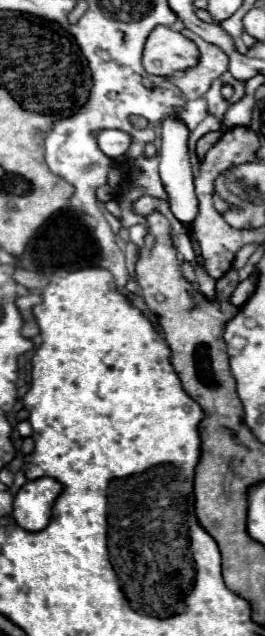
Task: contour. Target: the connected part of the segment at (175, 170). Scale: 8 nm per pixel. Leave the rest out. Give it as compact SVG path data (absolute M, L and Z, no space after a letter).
M166 117L162 121L162 145L158 151L158 173L160 173L160 181L162 187L166 191L166 199L170 205L172 215L182 223L182 227L186 229L186 233L192 233L192 223L198 215L198 199L196 199L196 191L194 191L194 173L192 173L192 163L190 163L190 149L188 149L188 127L182 123L182 119L178 117Z

